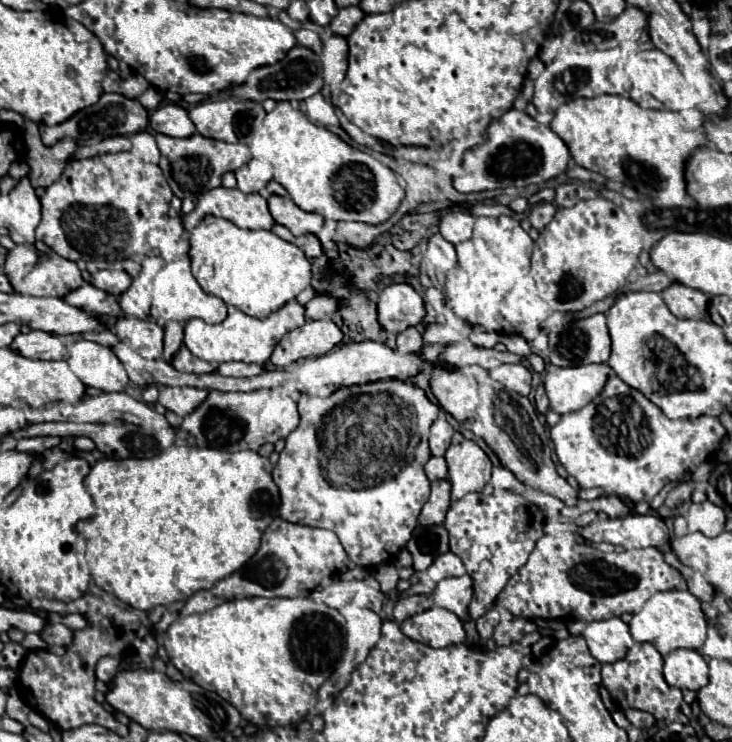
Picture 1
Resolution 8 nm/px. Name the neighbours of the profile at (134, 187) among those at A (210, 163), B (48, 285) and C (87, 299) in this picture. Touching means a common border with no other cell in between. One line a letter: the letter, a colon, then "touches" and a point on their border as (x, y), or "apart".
A: touches (166, 179)
B: touches (66, 258)
C: apart

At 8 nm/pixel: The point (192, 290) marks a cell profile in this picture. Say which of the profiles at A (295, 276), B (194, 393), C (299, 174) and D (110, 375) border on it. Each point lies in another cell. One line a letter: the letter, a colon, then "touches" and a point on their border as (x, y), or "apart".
A: touches (201, 286)
B: apart
C: apart
D: apart

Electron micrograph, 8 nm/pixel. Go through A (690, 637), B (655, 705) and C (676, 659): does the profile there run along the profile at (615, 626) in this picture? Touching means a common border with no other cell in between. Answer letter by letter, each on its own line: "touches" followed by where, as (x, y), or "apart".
A: touches (631, 635)
B: touches (613, 662)
C: apart

